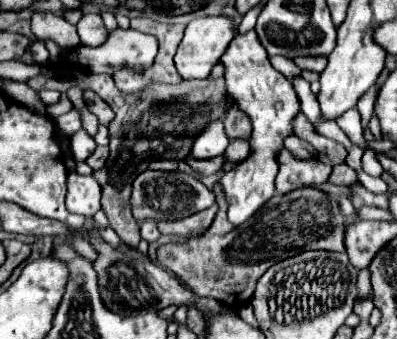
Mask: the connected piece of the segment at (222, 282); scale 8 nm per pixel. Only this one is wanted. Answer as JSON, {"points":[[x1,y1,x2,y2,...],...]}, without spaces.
{"points":[[222,185,214,187,218,213,210,229,182,243,166,243,156,251,158,263,172,271,198,297,210,297,224,307,248,305,256,289,256,281,264,269,284,257,292,257,310,249,344,251,344,215,340,207,322,191,302,187,284,195,274,195,248,223,230,231,226,219,226,201]]}

